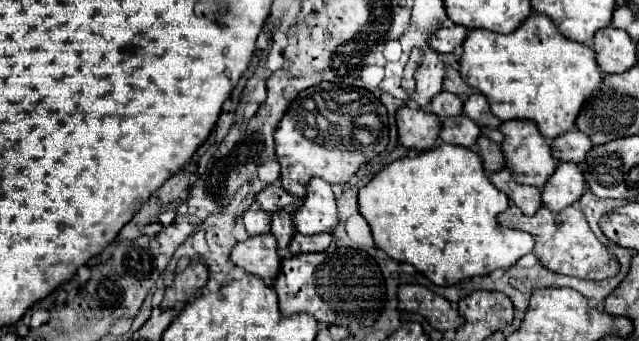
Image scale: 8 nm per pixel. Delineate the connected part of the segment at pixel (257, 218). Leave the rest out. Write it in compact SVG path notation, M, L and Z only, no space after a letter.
M246 210L246 212L242 214L242 220L244 220L246 232L248 232L250 236L270 232L270 214L264 212L264 210Z

